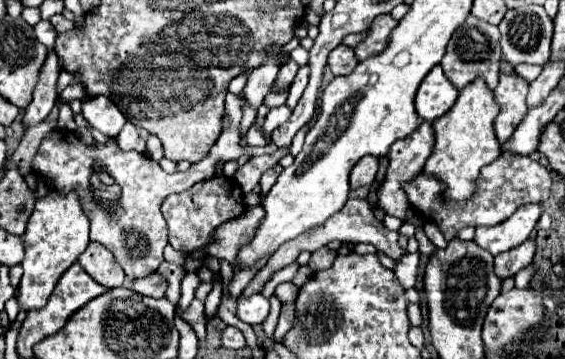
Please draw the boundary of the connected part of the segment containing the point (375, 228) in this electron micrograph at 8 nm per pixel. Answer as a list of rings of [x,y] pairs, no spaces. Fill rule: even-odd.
[[[349,199],[349,201],[345,203],[343,211],[331,215],[331,219],[327,219],[323,225],[313,227],[311,231],[307,231],[307,233],[303,233],[303,235],[299,235],[299,237],[295,237],[295,239],[283,243],[283,247],[279,247],[279,249],[271,255],[267,267],[263,267],[263,269],[255,275],[255,279],[249,283],[249,287],[245,289],[243,297],[253,295],[253,293],[261,293],[261,289],[263,289],[263,285],[269,281],[269,277],[271,277],[275,271],[283,269],[287,263],[293,263],[301,251],[311,251],[311,253],[313,253],[313,251],[325,247],[329,241],[335,241],[335,239],[341,241],[341,243],[353,243],[353,245],[355,245],[355,243],[361,243],[361,241],[363,241],[363,243],[371,243],[371,245],[377,247],[377,251],[381,251],[381,253],[385,253],[387,257],[399,261],[403,255],[407,255],[407,249],[399,247],[397,237],[399,237],[399,233],[389,231],[381,221],[375,219],[373,211],[369,211],[369,201],[367,201],[367,199]]]

